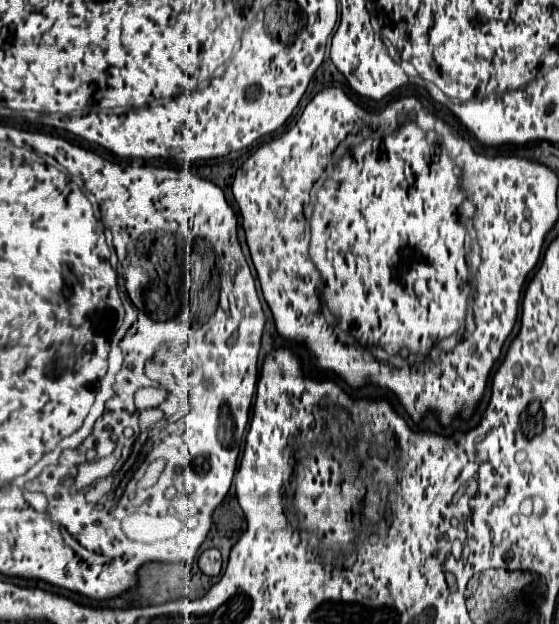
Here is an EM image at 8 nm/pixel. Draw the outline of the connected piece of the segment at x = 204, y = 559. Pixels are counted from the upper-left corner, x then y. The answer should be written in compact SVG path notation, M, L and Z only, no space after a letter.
M209 548L209 550L201 552L197 564L199 564L203 574L217 576L221 572L221 554L219 554L219 550L217 548Z

